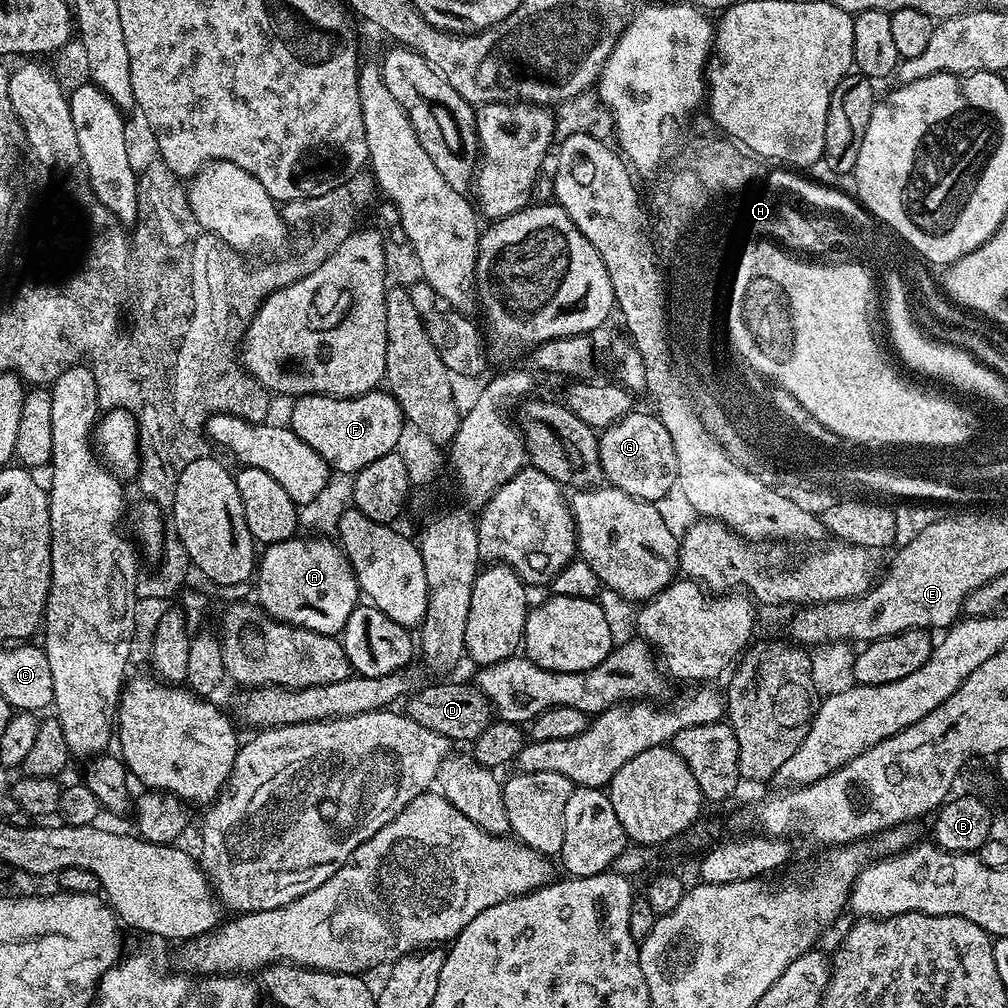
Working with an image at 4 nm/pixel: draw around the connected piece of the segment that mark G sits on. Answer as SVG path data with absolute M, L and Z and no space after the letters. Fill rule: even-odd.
M634 410L626 414L626 418L603 429L599 433L598 454L605 481L611 487L639 500L660 502L671 488L673 491L677 487L676 455L670 430L662 426L659 416L648 412Z

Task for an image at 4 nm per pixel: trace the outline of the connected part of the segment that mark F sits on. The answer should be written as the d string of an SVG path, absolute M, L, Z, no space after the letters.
M387 390L367 392L354 398L301 396L293 404L296 405L292 408L292 421L290 421L292 432L298 434L298 438L302 438L302 442L306 442L306 446L310 446L310 450L318 450L318 454L322 454L322 458L328 463L329 469L333 473L355 474L366 466L370 466L370 462L378 462L378 458L395 452L401 447L399 445L400 435L403 434L404 428L406 429L406 421L400 404Z

